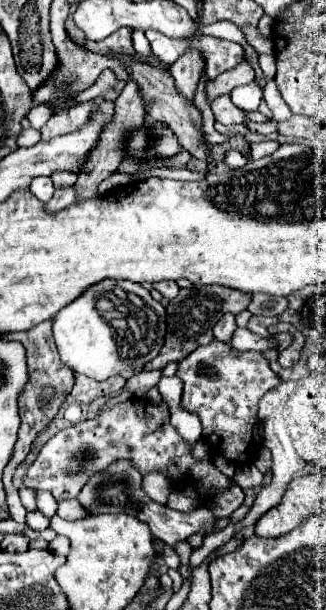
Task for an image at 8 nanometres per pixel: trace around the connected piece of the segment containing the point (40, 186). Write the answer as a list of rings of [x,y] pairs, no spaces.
[[[36,176],[30,184],[30,192],[34,196],[50,196],[52,198],[52,192],[54,192],[52,178],[50,176]]]

